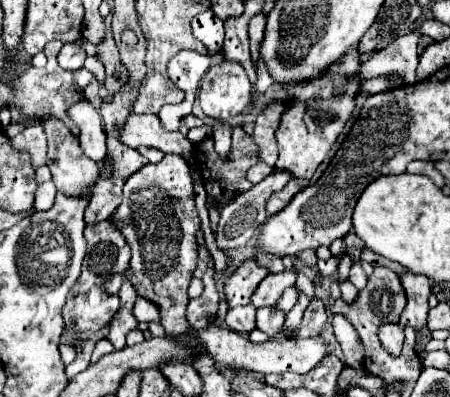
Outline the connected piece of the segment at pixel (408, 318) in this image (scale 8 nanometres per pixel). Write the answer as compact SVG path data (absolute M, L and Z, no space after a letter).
M402 272L398 274L400 282L404 286L408 304L402 312L400 322L418 328L418 342L428 336L428 296L430 296L430 280L426 276L414 274L414 272Z

